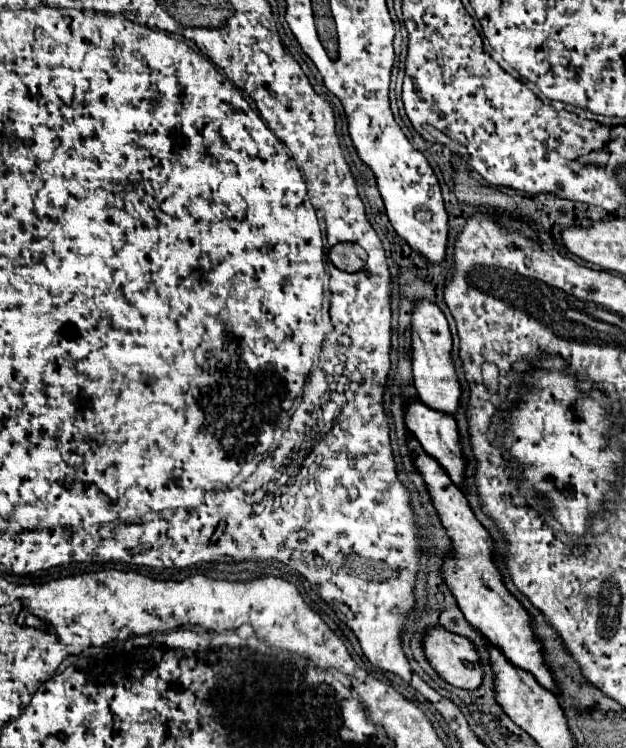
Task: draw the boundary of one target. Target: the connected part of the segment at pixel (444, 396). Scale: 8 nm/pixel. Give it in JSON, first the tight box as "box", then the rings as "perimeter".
{"box":[412,300,460,414],"perimeter":[[[418,300],[412,308],[412,374],[418,396],[424,404],[446,414],[454,414],[460,400],[460,384],[450,358],[452,336],[442,310],[430,300]]]}

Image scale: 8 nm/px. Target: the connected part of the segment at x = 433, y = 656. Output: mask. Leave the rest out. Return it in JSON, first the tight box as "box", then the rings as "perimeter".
{"box":[422,626,482,690],"perimeter":[[[430,626],[422,640],[426,660],[448,684],[464,690],[476,690],[482,682],[478,652],[464,636],[454,636],[446,628]]]}

